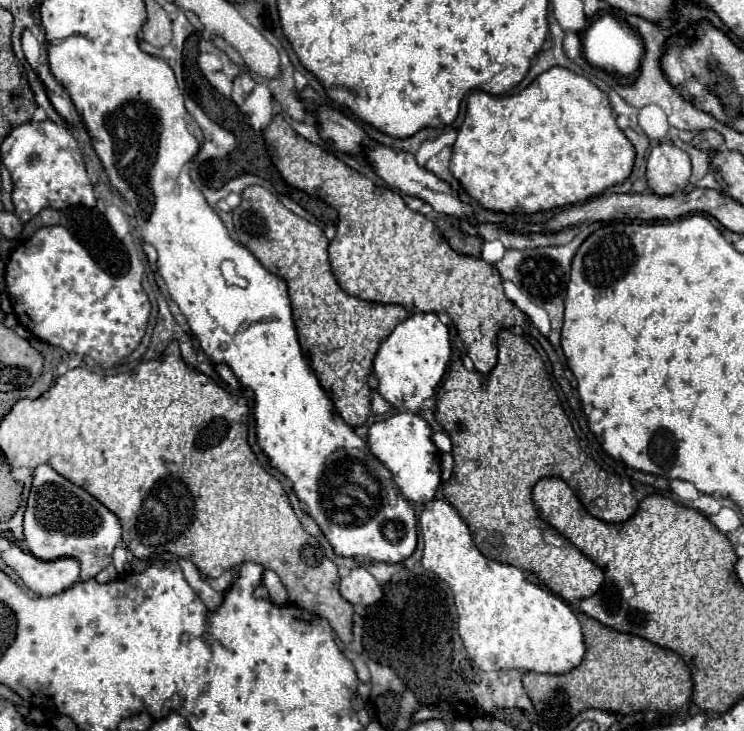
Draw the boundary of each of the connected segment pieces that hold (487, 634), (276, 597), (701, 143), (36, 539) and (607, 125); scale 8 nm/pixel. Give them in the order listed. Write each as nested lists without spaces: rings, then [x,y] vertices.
[[[446,500],[428,502],[420,514],[420,530],[424,538],[422,566],[438,574],[450,586],[460,616],[460,638],[464,642],[470,660],[480,670],[488,672],[488,670],[516,668],[520,672],[564,674],[582,662],[584,656],[582,629],[573,609],[556,594],[528,582],[520,568],[488,560],[474,546],[466,522],[460,518],[458,510],[452,504],[448,504]]]
[[[266,570],[266,572],[262,574],[262,584],[266,586],[266,590],[268,590],[272,602],[276,602],[276,604],[288,604],[286,588],[282,586],[280,578],[278,578],[272,570]]]
[[[704,130],[704,132],[698,132],[692,140],[692,146],[698,148],[698,150],[706,150],[706,152],[712,152],[716,150],[720,144],[724,144],[724,138],[716,132],[716,130]]]
[[[48,464],[34,470],[34,482],[24,512],[24,540],[36,558],[76,558],[82,566],[80,582],[86,582],[112,562],[112,550],[120,542],[120,536],[120,520],[84,488],[70,484],[70,480],[54,472]]]
[[[560,66],[540,74],[520,94],[490,96],[480,90],[472,92],[468,96],[464,124],[458,130],[452,150],[452,176],[480,206],[504,214],[514,214],[518,210],[532,214],[586,202],[610,186],[622,184],[630,176],[636,156],[632,142],[616,126],[616,116],[608,102],[608,94],[584,76]]]

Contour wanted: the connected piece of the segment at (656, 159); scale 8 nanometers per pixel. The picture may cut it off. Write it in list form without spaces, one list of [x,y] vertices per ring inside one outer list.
[[[660,142],[652,148],[646,166],[646,180],[654,194],[670,196],[682,192],[690,178],[690,158],[672,142]]]

